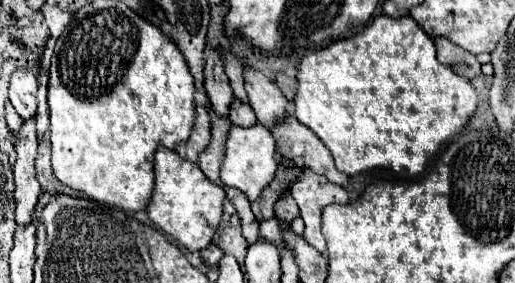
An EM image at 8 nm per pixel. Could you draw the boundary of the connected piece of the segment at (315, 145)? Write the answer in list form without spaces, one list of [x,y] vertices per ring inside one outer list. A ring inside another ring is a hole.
[[[294,116],[288,118],[286,124],[274,128],[274,138],[280,156],[290,156],[300,168],[312,168],[316,174],[326,176],[330,182],[338,186],[348,184],[348,176],[338,172],[328,148],[320,142],[320,138],[310,132],[304,124],[300,124]]]

